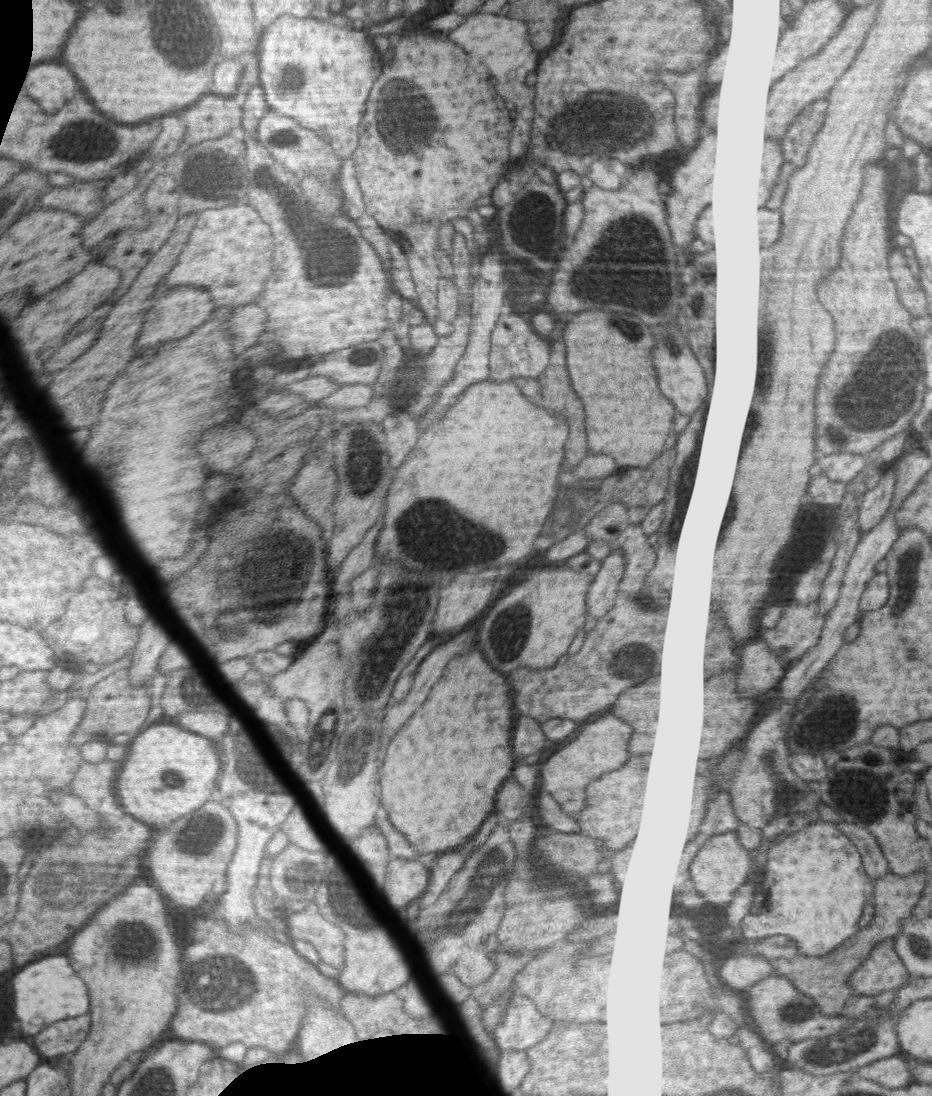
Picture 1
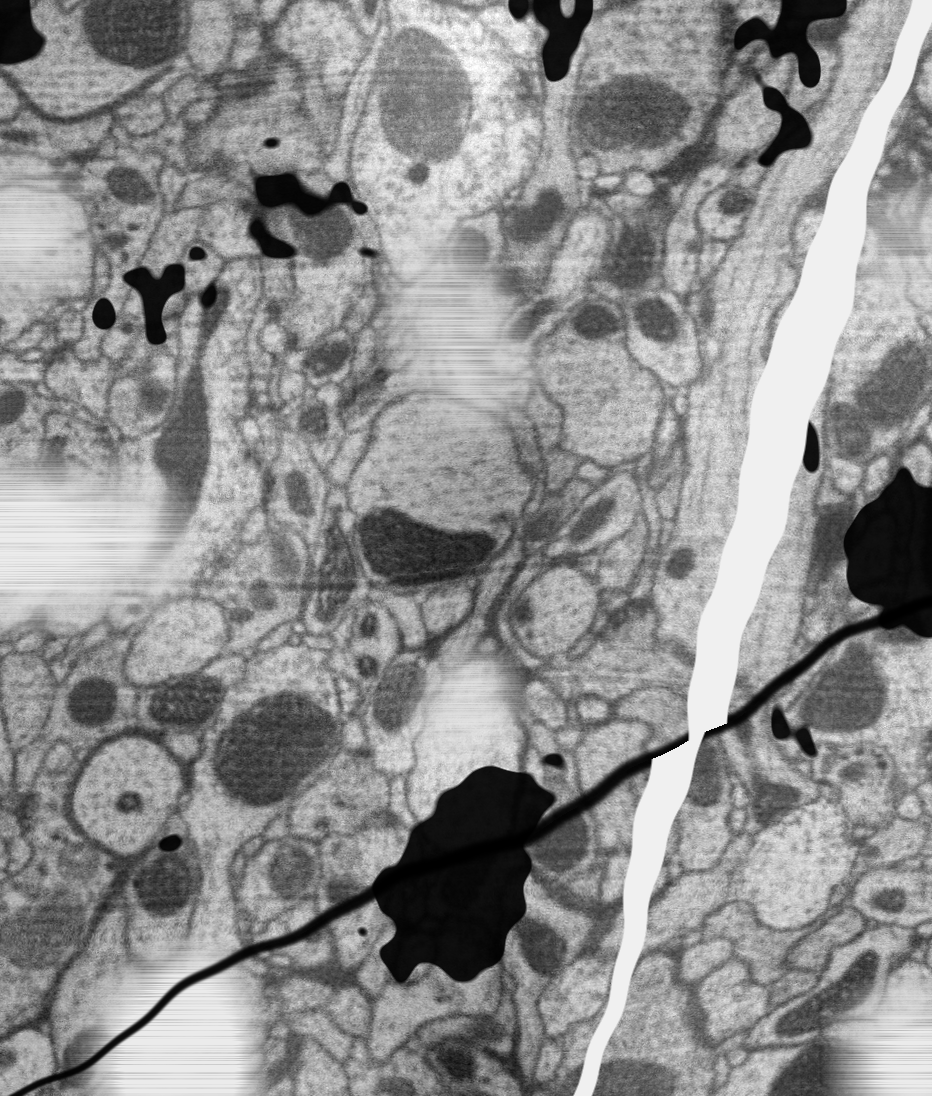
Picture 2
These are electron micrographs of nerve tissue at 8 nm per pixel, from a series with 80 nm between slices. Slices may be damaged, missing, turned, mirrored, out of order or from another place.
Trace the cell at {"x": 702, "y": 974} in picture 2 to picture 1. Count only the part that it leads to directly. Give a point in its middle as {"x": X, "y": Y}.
{"x": 740, "y": 972}

